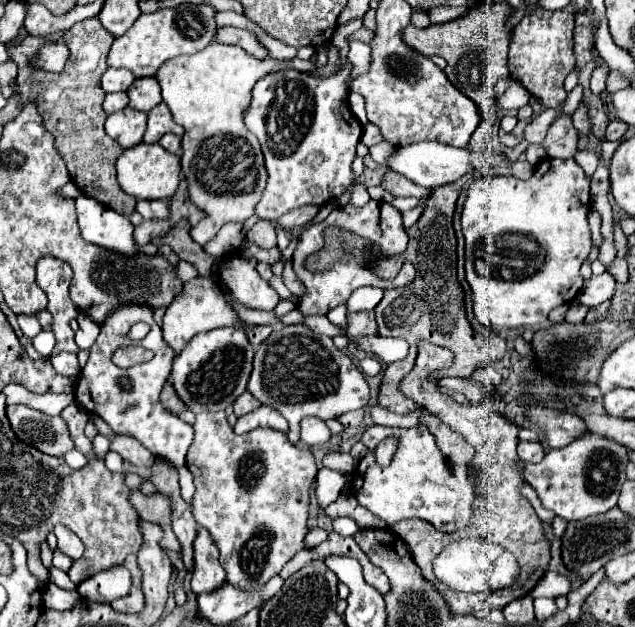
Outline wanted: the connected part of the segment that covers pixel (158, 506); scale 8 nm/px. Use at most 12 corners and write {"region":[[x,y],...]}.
{"region":[[132,492],[140,518],[162,526],[160,546],[180,552],[172,532],[172,500]]}

